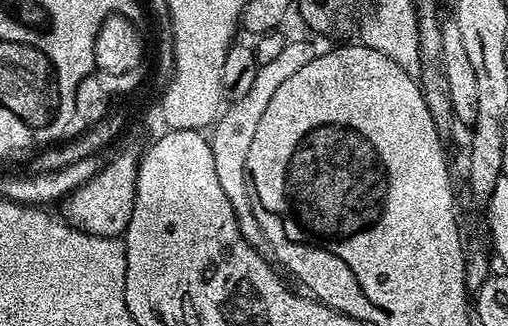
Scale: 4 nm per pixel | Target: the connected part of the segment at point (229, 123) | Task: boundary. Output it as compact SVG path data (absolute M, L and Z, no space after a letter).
M306 38L288 40L284 44L284 49L277 54L273 60L261 63L258 67L255 83L247 95L240 100L229 103L215 121L210 135L210 147L212 148L213 163L216 167L216 176L219 177L220 186L224 189L224 194L228 202L232 204L233 211L236 212L237 222L246 222L246 214L250 218L256 218L252 209L254 197L250 193L249 178L246 175L249 147L253 141L253 134L256 133L257 125L260 122L264 111L268 108L269 101L272 100L273 93L295 72L300 72L312 60L317 58L320 47L314 42L309 42Z

